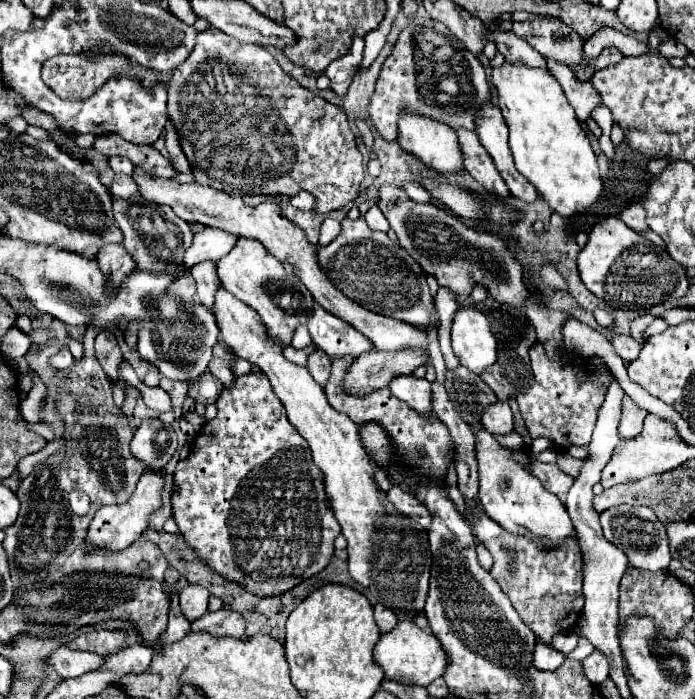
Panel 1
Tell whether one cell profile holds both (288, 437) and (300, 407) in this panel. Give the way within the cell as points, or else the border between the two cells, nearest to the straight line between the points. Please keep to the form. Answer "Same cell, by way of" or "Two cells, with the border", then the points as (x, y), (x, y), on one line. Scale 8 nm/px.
Two cells, with the border (260, 371), (270, 380), (270, 385), (276, 397), (280, 399), (284, 409), (286, 409), (288, 421), (308, 442), (312, 459), (323, 473), (323, 480)

